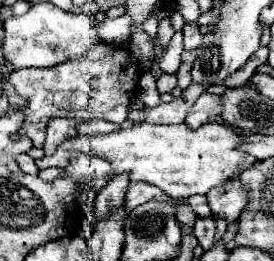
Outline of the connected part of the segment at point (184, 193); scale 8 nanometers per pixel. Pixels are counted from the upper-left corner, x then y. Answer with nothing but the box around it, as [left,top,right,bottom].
[36,123,258,199]

